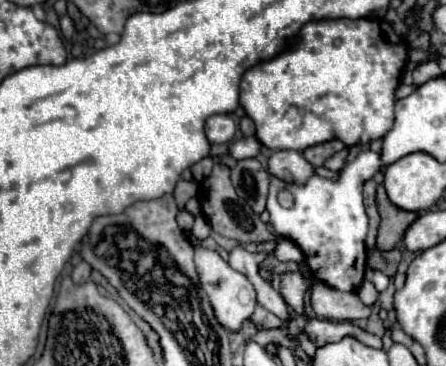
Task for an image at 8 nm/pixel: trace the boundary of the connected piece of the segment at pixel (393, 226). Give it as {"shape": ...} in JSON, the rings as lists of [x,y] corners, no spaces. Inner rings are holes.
{"shape":[[[384,184],[378,186],[378,196],[376,196],[378,212],[382,216],[380,228],[378,228],[378,238],[376,238],[376,248],[378,250],[392,250],[402,244],[404,232],[408,226],[418,218],[418,212],[406,212],[398,206],[394,206],[384,190]]]}

